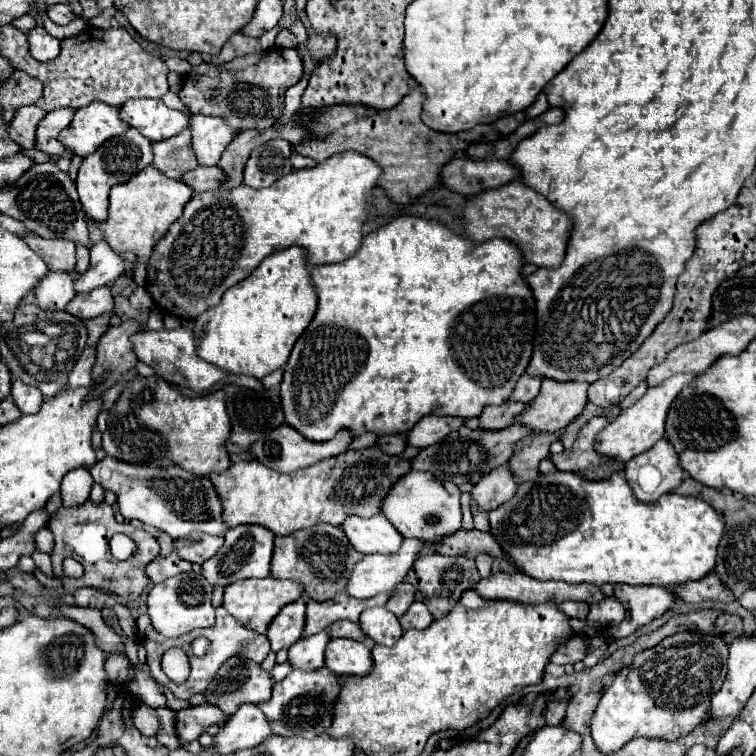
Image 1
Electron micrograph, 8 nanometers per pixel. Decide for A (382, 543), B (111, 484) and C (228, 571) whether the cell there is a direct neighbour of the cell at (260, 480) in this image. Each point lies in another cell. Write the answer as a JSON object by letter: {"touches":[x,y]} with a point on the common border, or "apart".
{"A":{"touches":[358,516]},"B":{"touches":[220,502]},"C":{"touches":[254,524]}}

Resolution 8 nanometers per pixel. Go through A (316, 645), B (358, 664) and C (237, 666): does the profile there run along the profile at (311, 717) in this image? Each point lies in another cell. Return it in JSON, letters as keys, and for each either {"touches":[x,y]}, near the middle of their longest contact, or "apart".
{"A":{"touches":[308,670]},"B":{"touches":[331,671]},"C":{"touches":[270,697]}}

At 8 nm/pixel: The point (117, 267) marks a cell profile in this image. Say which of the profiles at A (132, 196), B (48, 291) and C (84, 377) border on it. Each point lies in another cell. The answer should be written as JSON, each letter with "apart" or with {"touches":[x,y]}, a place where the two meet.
{"A":{"touches":[109,246]},"B":{"touches":[74,287]},"C":"apart"}

